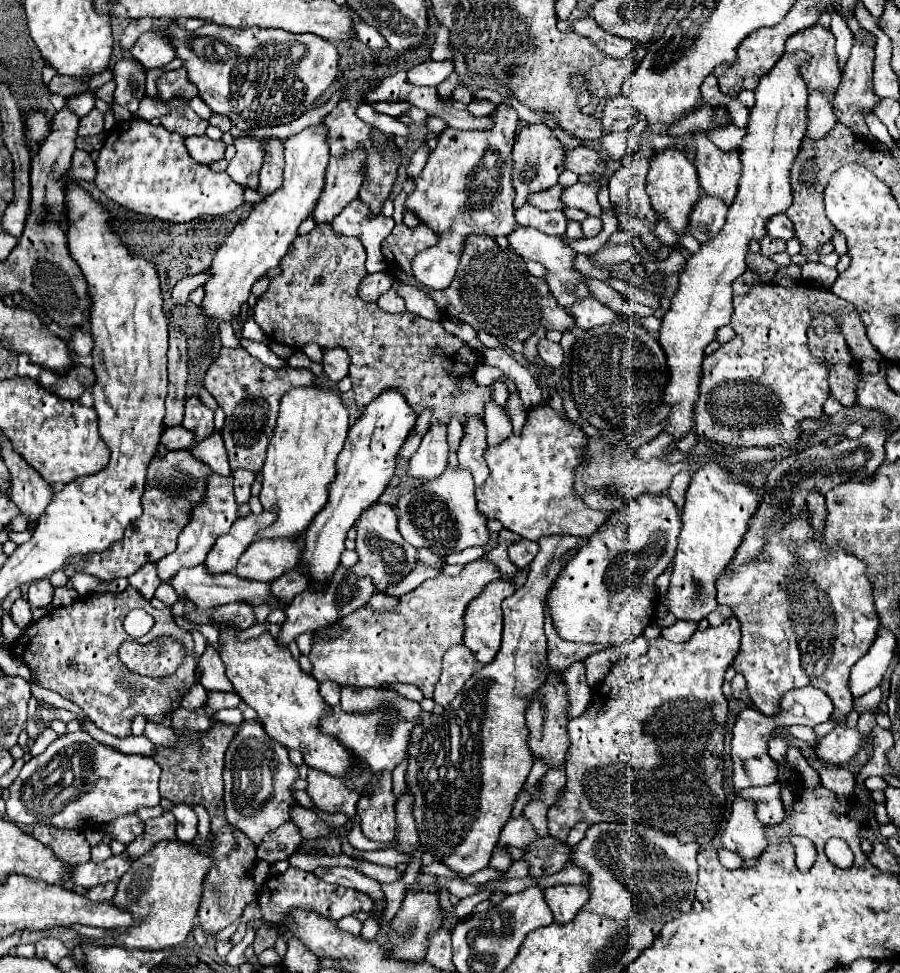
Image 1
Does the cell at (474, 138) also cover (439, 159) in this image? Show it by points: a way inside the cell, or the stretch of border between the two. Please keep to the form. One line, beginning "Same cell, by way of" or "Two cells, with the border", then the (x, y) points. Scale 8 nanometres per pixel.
Same cell, by way of (459, 146)

